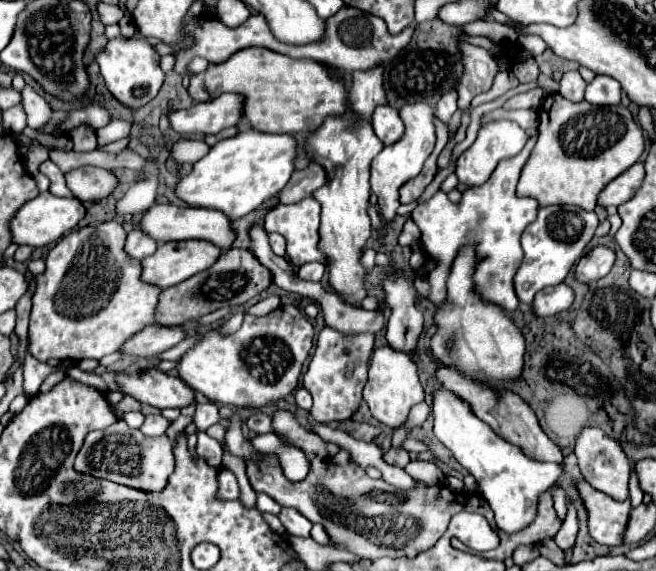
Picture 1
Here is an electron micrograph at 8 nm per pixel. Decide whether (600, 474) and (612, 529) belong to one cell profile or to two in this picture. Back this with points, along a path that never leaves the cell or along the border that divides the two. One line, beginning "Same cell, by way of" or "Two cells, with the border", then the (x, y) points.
Two cells, with the border (585, 479), (596, 490), (610, 495), (610, 498), (614, 498), (614, 500), (623, 502), (629, 499)

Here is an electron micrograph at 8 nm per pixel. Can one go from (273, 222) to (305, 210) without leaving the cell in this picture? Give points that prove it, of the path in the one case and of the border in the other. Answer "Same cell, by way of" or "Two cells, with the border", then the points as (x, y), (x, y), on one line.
Same cell, by way of (284, 209)

